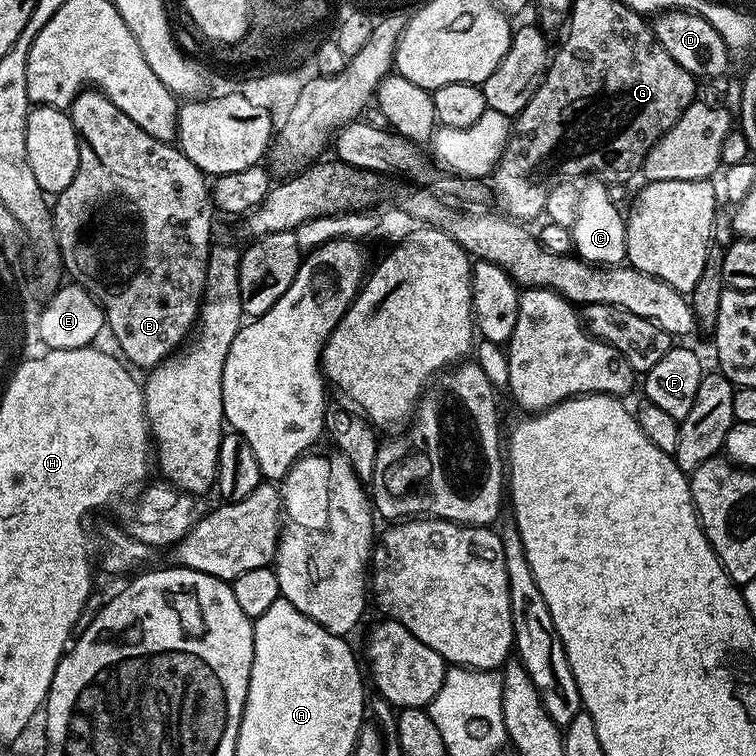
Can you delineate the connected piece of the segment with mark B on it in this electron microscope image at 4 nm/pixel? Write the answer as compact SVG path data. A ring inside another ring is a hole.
M99 90L79 92L71 106L70 115L72 124L76 127L76 135L80 137L81 142L80 165L78 166L78 174L74 174L74 182L70 182L70 186L66 186L66 190L59 193L55 197L56 204L54 200L51 205L52 226L56 229L56 241L60 247L62 268L67 275L68 272L72 275L69 277L75 278L83 284L85 290L99 302L100 307L104 310L104 322L107 331L109 333L112 331L117 346L124 351L125 357L123 356L123 359L129 365L137 364L138 367L144 368L143 370L151 370L173 355L189 339L190 333L196 327L200 306L204 298L208 249L214 243L214 237L212 237L214 205L210 191L210 180L200 171L198 166L194 166L194 162L190 162L190 158L186 158L186 154L180 151L175 143L159 140L146 134L146 130L142 130L142 126L138 126L138 122L126 118L126 114L122 114L122 110L118 110L118 106L114 106L114 102L110 102L108 97Z

